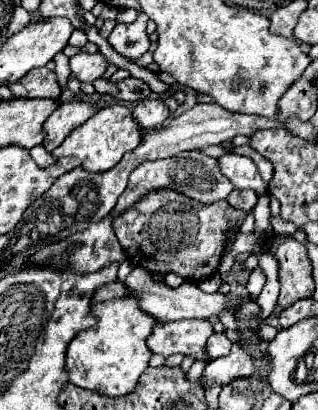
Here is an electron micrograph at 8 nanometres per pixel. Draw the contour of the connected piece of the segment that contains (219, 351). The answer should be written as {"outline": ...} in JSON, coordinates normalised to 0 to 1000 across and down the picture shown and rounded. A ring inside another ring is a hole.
{"outline":[[[704,810],[698,815],[667,815],[667,824],[654,829],[654,859],[673,873],[723,863],[723,849],[730,849],[730,834],[711,824]]]}

